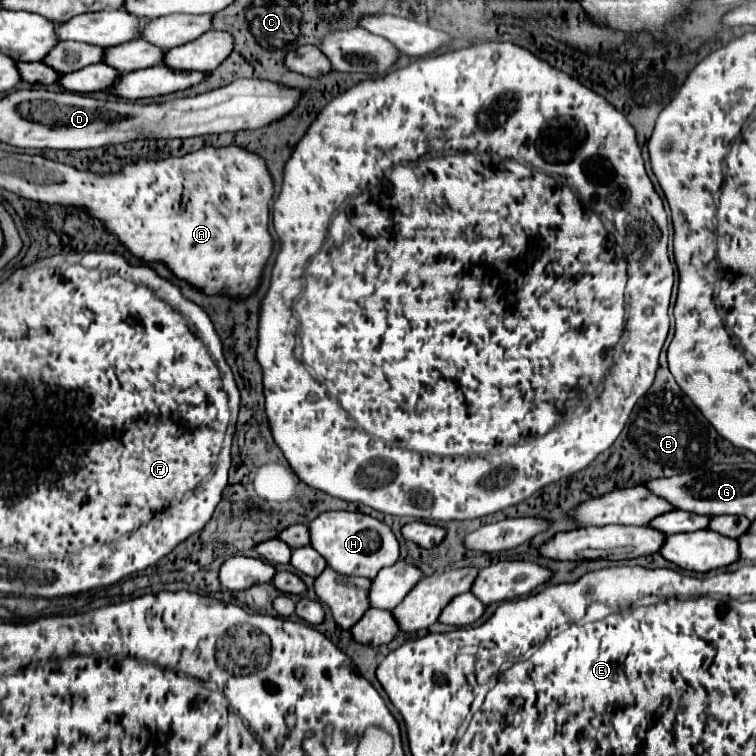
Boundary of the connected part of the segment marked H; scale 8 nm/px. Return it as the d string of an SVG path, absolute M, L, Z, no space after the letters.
M327 511L309 523L311 547L323 555L327 565L341 575L361 575L375 579L379 569L393 565L399 559L399 541L393 531L361 511Z

